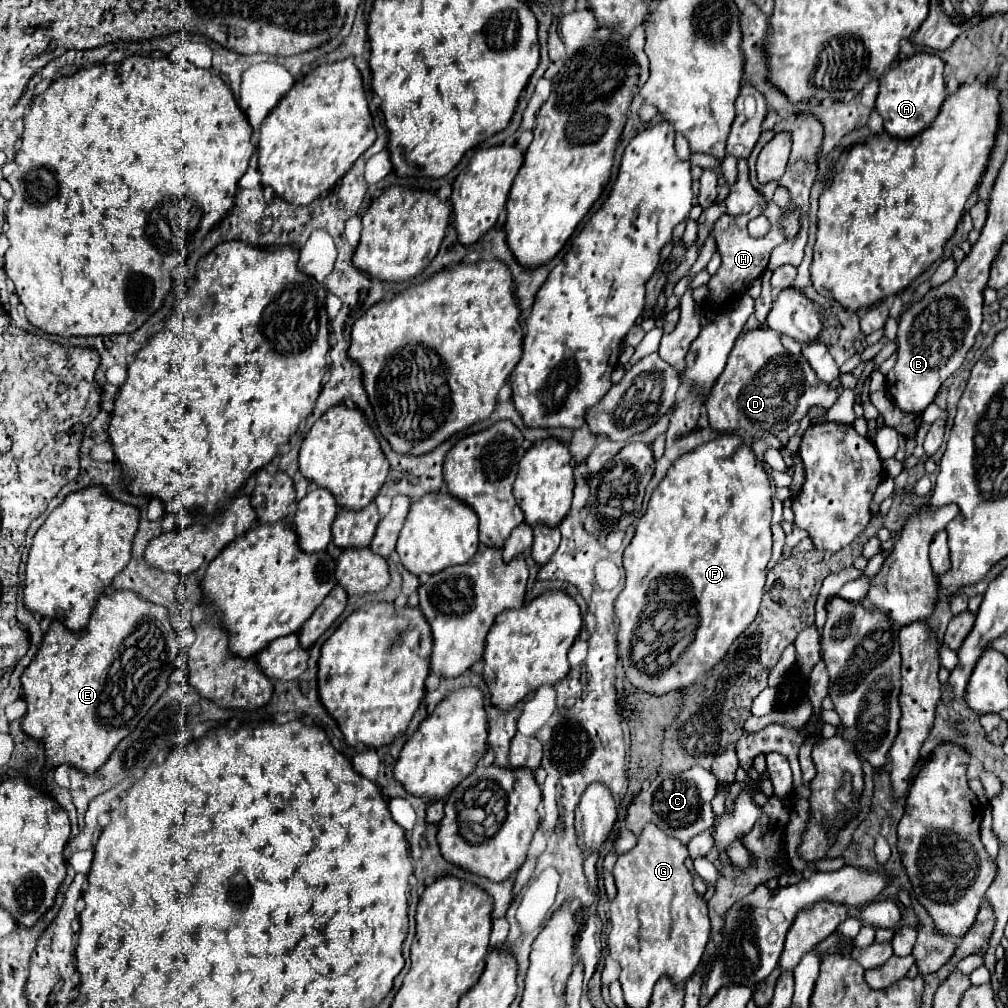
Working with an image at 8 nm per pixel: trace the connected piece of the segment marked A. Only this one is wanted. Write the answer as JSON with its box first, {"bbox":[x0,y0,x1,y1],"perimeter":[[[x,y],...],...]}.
{"bbox":[875,53,945,137],"perimeter":[[[917,53],[895,63],[879,79],[879,97],[875,111],[883,117],[885,131],[893,137],[913,137],[927,129],[939,113],[945,101],[945,77],[943,61],[931,53]]]}

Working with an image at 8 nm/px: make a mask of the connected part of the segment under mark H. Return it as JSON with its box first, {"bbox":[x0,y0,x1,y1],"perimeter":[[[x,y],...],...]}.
{"bbox":[705,199,783,313],"perimeter":[[[767,199],[767,209],[765,209],[765,215],[767,219],[771,221],[771,231],[763,237],[763,239],[749,239],[749,233],[747,233],[747,221],[751,221],[753,217],[757,217],[759,213],[763,213],[761,209],[753,209],[751,213],[747,215],[723,215],[711,229],[711,237],[715,239],[717,243],[717,253],[721,255],[723,263],[719,267],[719,271],[711,277],[711,281],[707,283],[709,287],[709,293],[707,293],[707,299],[705,299],[705,307],[707,311],[711,313],[719,313],[727,307],[731,307],[731,303],[735,303],[735,299],[739,299],[741,295],[745,295],[745,291],[749,289],[749,285],[759,279],[769,263],[769,255],[771,251],[783,243],[783,231],[779,231],[779,223],[775,219],[775,207],[773,207],[773,201]]]}

